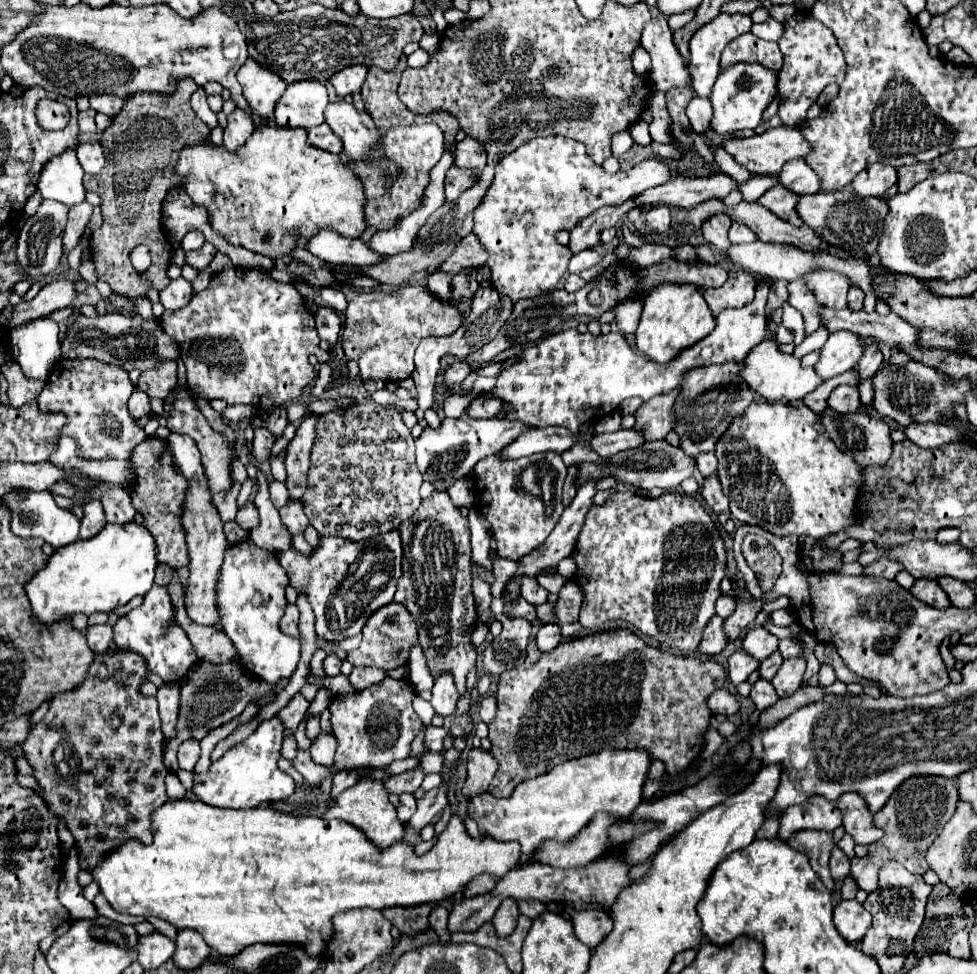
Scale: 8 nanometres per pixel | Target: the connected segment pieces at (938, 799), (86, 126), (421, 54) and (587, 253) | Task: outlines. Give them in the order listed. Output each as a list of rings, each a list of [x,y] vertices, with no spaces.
[[[912,776],[904,780],[894,796],[884,804],[884,808],[874,816],[878,828],[884,830],[884,838],[868,846],[868,854],[864,858],[852,858],[852,876],[858,886],[866,892],[874,892],[878,886],[878,870],[886,860],[896,860],[906,866],[912,874],[924,874],[928,864],[924,854],[928,846],[938,838],[944,824],[952,818],[958,804],[958,786],[956,778],[940,778],[940,776]]]
[[[88,108],[86,112],[80,112],[80,114],[78,114],[78,126],[80,126],[80,132],[96,132],[94,116],[96,116],[96,110],[92,110],[92,108]]]
[[[418,48],[416,52],[412,52],[412,54],[408,56],[408,66],[410,66],[410,68],[420,68],[420,66],[426,66],[428,60],[430,60],[428,52],[422,50],[422,48]]]
[[[584,250],[584,252],[580,252],[580,254],[574,254],[574,256],[570,258],[568,272],[580,274],[582,270],[586,270],[586,268],[590,268],[590,266],[598,264],[600,260],[602,260],[602,256],[600,256],[598,252],[594,252],[594,250]]]

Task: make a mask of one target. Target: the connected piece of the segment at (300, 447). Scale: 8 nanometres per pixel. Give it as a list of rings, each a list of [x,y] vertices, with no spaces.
[[[318,414],[306,416],[298,426],[296,436],[286,448],[286,458],[284,458],[286,472],[288,472],[286,486],[290,492],[290,498],[294,500],[300,500],[304,496],[304,492],[300,492],[300,472],[304,474],[310,468],[310,450],[314,444],[316,422],[318,422]]]

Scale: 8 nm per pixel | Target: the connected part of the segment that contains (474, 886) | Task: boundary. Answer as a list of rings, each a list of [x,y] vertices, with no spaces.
[[[482,872],[482,876],[476,876],[476,880],[470,880],[470,884],[466,886],[466,892],[462,892],[464,898],[472,898],[478,894],[486,894],[496,886],[494,876],[490,876],[488,872]]]

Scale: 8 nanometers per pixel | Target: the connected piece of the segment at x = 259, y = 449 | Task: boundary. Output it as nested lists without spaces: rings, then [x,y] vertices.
[[[254,428],[254,442],[252,442],[254,450],[252,450],[252,456],[254,456],[258,462],[268,460],[272,444],[274,444],[274,436],[270,434],[268,428]]]

